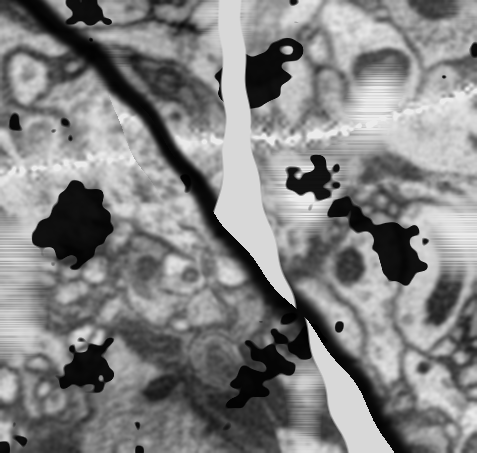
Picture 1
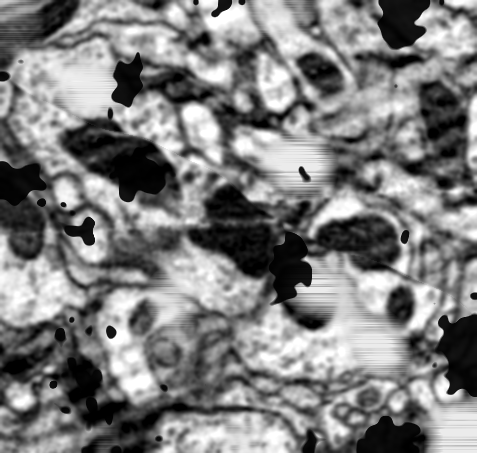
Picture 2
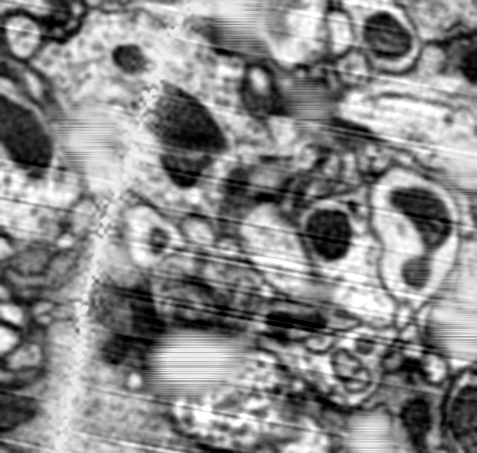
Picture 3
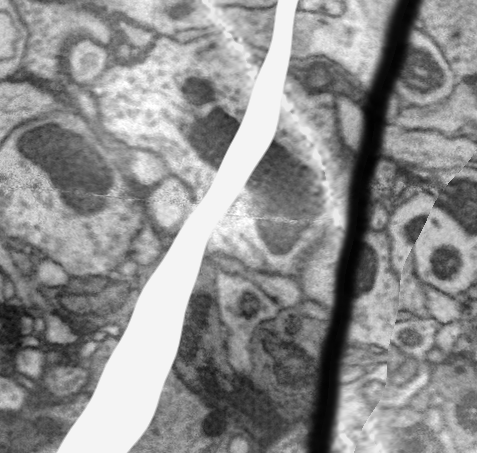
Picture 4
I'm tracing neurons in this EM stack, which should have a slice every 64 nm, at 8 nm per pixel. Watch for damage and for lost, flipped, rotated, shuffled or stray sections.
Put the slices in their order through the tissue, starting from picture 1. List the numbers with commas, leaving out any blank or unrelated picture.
1, 3, 4, 2

